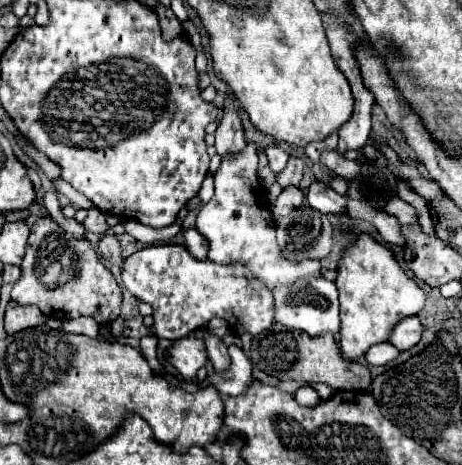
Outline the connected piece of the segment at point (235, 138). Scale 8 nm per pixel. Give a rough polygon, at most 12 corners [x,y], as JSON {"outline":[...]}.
{"outline":[[228,95],[216,129],[218,155],[246,145],[242,119]]}

